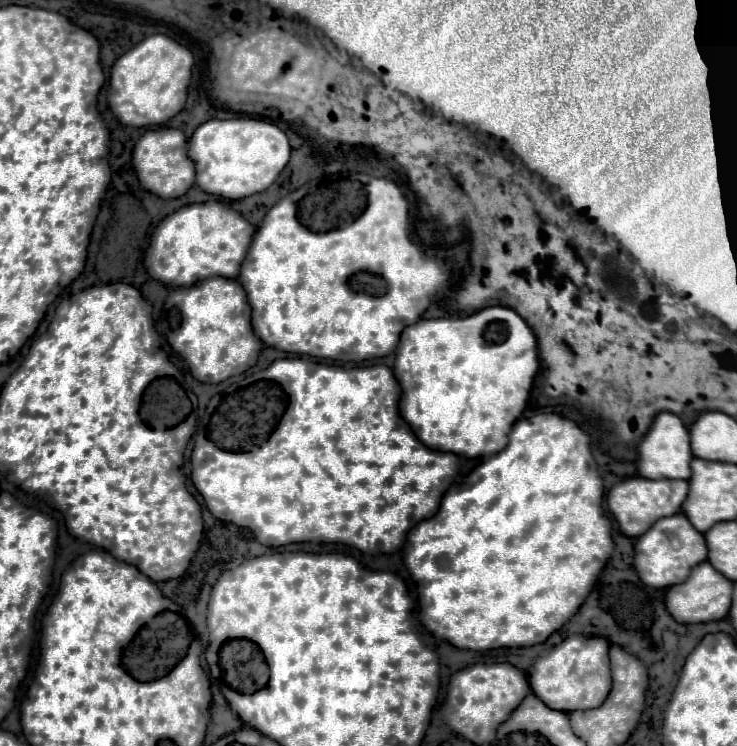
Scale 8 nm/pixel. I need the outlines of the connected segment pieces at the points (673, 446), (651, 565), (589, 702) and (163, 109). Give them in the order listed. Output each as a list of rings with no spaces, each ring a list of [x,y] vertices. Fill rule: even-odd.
[[[671,412],[657,414],[649,432],[639,442],[639,460],[637,460],[639,476],[643,476],[643,478],[687,480],[691,476],[691,468],[689,468],[691,458],[693,458],[693,454],[691,454],[691,448],[689,448],[689,432],[683,426],[683,422]]]
[[[683,514],[667,516],[657,520],[643,536],[635,542],[633,568],[639,580],[649,588],[669,588],[683,582],[695,564],[701,564],[707,558],[707,546],[701,532],[697,532]]]
[[[573,636],[563,640],[559,646],[555,646],[545,656],[539,656],[533,666],[529,668],[529,686],[537,698],[545,702],[551,710],[559,712],[575,712],[575,710],[591,710],[599,708],[603,700],[607,698],[607,692],[611,690],[611,672],[609,672],[609,642],[605,638],[597,636]]]
[[[155,34],[139,42],[135,48],[119,56],[111,68],[107,104],[115,118],[133,128],[157,126],[173,118],[187,100],[187,86],[191,80],[193,54],[175,40]]]

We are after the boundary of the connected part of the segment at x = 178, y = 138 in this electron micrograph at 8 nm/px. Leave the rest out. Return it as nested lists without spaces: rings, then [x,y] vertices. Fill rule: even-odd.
[[[163,128],[163,130],[145,132],[133,148],[131,162],[133,162],[133,168],[137,172],[139,184],[147,192],[151,192],[159,198],[165,198],[165,200],[183,196],[191,188],[193,178],[195,178],[193,162],[187,158],[185,134],[177,128]]]

